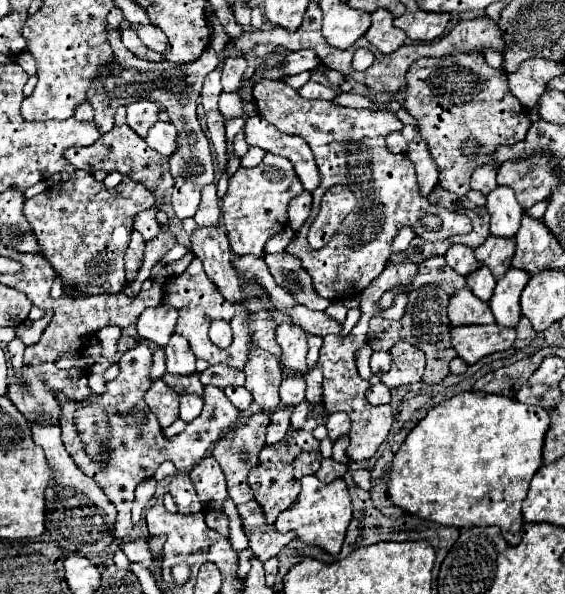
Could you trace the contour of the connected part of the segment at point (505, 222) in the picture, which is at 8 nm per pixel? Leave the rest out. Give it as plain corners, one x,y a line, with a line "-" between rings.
497,186
489,194
485,194
485,200
485,208
491,214
491,234
513,238
523,214
523,208
519,206
515,192
509,186

